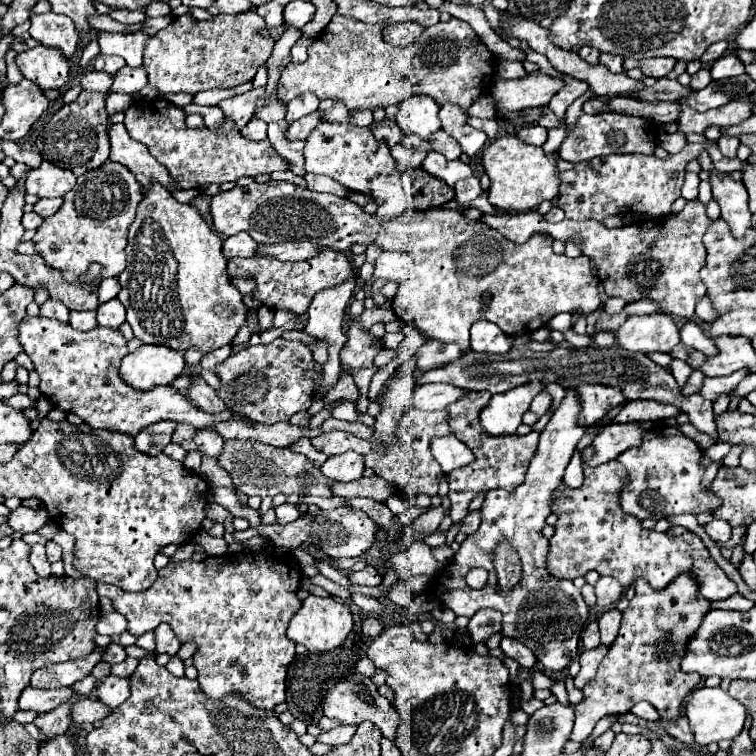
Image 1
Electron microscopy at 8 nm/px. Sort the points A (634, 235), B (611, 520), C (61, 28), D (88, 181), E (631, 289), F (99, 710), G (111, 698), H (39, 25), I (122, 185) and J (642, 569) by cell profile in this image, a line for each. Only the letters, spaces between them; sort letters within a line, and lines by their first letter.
A E
B J
C H
D I
F
G

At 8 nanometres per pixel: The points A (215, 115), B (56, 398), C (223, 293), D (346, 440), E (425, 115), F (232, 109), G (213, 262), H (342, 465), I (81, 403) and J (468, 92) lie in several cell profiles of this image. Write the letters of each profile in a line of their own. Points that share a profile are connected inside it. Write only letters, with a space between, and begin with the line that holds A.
A
B I
C G
D
E
F
H
J

